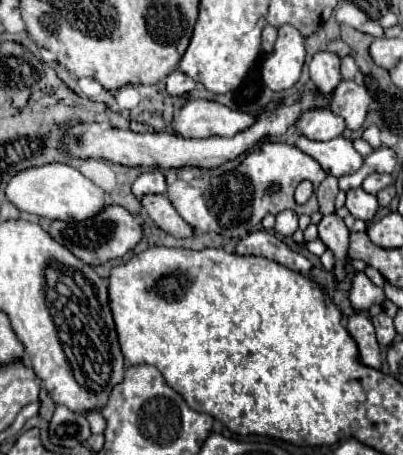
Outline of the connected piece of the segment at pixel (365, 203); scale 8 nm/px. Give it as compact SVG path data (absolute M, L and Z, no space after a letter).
M355 188L347 192L347 210L353 214L353 218L361 218L361 220L373 220L375 212L379 208L377 198L369 192L365 192L363 188Z

